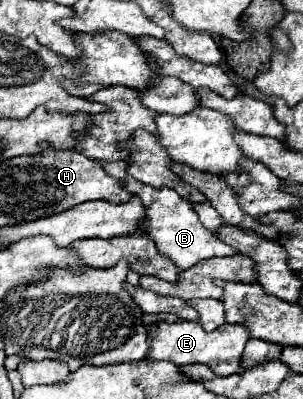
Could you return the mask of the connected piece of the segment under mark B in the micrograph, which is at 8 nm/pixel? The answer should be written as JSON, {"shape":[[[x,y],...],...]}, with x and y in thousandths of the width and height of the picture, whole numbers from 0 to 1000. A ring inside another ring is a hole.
{"shape":[[[422,446],[396,456],[436,491],[455,491],[475,506],[482,521],[482,556],[475,556],[475,581],[508,602],[515,622],[528,627],[528,637],[541,637],[548,647],[561,647],[594,677],[620,677],[627,667],[653,662],[660,652],[680,647],[706,647],[706,642],[766,642],[779,637],[779,627],[766,627],[766,617],[726,607],[719,596],[700,591],[693,576],[680,576],[647,531],[634,526],[634,511],[614,506],[607,496],[594,496],[581,486],[581,476],[515,476],[502,466],[475,466],[469,456],[455,456],[449,446]]]}

